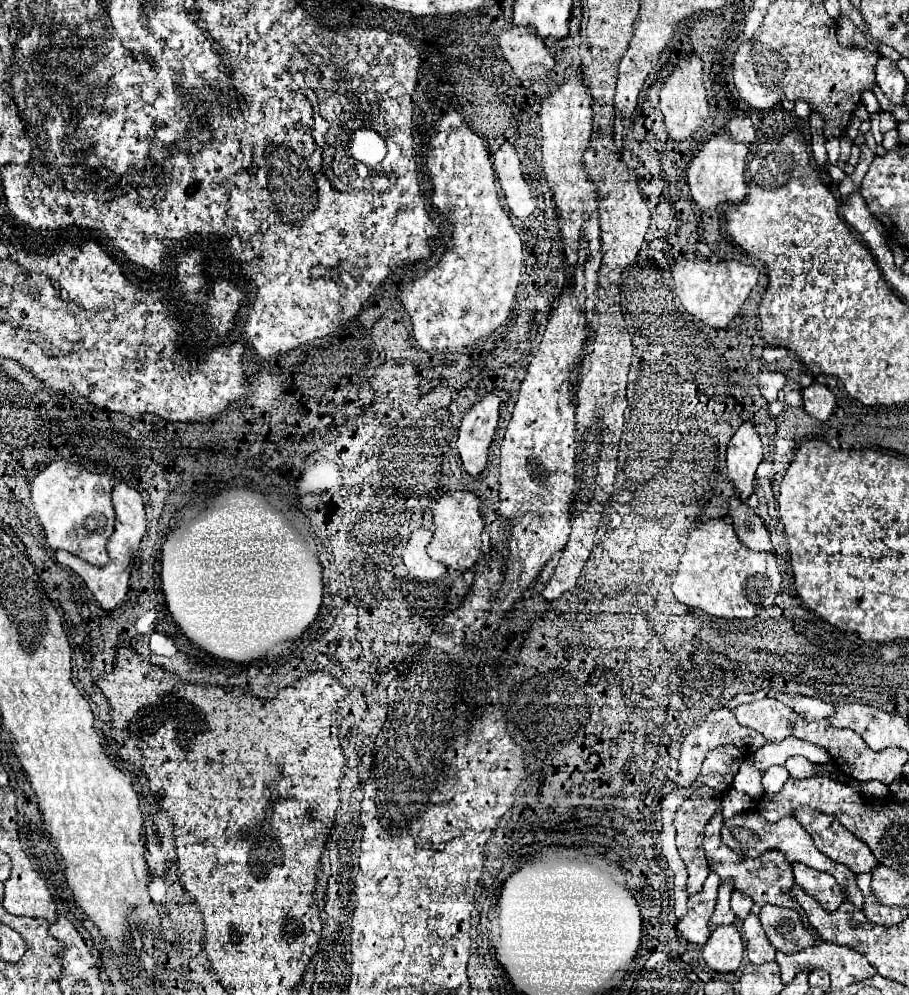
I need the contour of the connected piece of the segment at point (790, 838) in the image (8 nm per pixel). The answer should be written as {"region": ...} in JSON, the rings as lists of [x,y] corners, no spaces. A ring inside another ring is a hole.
{"region":[[[744,810],[744,812],[728,818],[728,820],[724,822],[720,834],[722,834],[722,842],[724,842],[728,848],[732,848],[734,852],[742,854],[742,856],[758,858],[758,856],[762,856],[766,850],[780,850],[790,864],[794,864],[794,862],[804,862],[804,864],[810,866],[810,868],[816,868],[816,870],[822,870],[822,872],[832,874],[832,876],[836,878],[836,882],[840,884],[840,888],[844,890],[846,902],[850,902],[850,904],[854,904],[858,910],[862,910],[862,906],[864,906],[864,896],[862,896],[862,892],[860,892],[860,888],[858,888],[858,884],[856,884],[856,874],[854,874],[850,868],[846,868],[846,866],[830,860],[826,854],[822,854],[822,852],[814,846],[812,836],[802,828],[802,824],[798,824],[798,820],[796,820],[794,816],[786,816],[786,818],[782,818],[780,822],[770,824],[770,822],[764,820],[764,816],[762,816],[758,810]],[[734,826],[746,826],[748,830],[754,830],[754,832],[758,834],[758,838],[760,838],[760,846],[756,846],[756,848],[742,848],[738,842],[734,842],[734,838],[730,836],[730,828],[734,828]]]}

